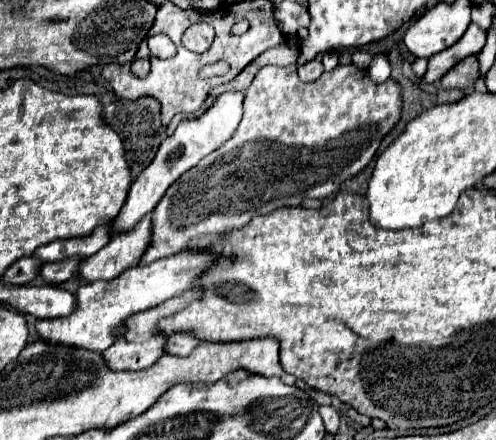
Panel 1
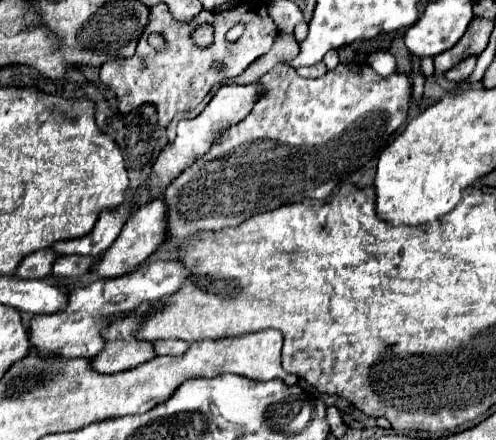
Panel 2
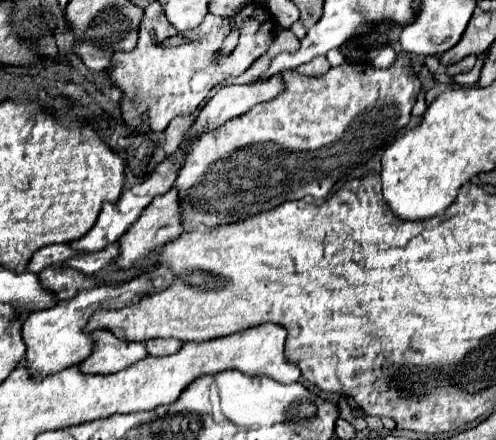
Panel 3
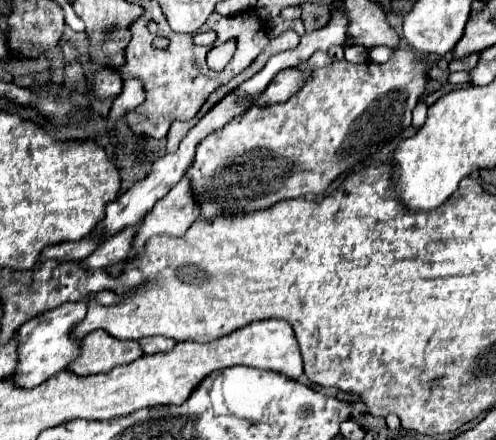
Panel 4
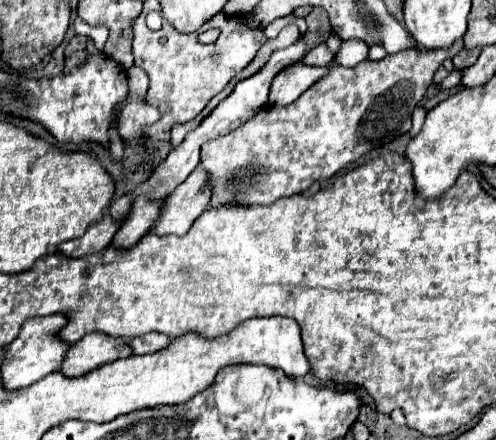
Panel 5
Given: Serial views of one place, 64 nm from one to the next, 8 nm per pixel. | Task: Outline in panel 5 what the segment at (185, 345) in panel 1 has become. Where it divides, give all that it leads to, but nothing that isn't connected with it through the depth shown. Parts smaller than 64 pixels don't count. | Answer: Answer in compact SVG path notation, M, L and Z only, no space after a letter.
M148 332L142 336L134 336L128 340L128 346L132 348L134 354L154 354L162 348L166 348L170 342L170 338L166 334L160 332Z

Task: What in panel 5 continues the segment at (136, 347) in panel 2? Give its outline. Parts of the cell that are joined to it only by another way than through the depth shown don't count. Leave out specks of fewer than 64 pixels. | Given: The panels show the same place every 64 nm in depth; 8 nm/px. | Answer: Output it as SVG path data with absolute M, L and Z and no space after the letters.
M92 332L84 336L80 342L70 346L68 356L64 358L62 368L58 368L64 376L82 376L106 362L116 358L130 356L132 350L122 338L112 338L102 332Z

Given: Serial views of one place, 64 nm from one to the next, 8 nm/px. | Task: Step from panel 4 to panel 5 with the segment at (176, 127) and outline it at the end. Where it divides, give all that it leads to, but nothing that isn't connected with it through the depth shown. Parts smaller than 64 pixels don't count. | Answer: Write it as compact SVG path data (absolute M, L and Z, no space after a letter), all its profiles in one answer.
M204 110L200 112L200 116L196 116L194 120L190 120L188 124L176 124L174 128L172 128L172 148L176 148L176 146L180 146L182 144L182 140L184 140L184 136L192 130L192 128L196 128L196 124L200 124L200 120L204 118L204 116L208 116L208 112L204 114Z

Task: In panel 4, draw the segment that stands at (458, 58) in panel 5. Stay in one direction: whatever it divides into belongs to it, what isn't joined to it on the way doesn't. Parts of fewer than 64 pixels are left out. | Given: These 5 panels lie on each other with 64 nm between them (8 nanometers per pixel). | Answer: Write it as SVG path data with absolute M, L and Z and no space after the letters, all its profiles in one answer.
M470 54L470 56L464 56L464 58L456 58L450 62L450 72L458 72L458 70L472 70L478 62L478 54Z

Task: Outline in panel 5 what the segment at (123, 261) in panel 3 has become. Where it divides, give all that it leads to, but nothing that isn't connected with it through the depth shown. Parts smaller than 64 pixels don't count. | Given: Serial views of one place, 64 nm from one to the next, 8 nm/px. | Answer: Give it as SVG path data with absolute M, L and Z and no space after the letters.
M196 168L168 198L152 234L186 234L194 220L210 206L210 176L204 168Z

